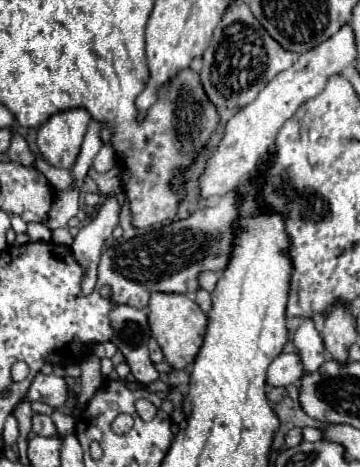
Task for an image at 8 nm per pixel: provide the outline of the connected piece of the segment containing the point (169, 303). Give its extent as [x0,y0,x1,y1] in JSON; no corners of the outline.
[149,293,207,369]

